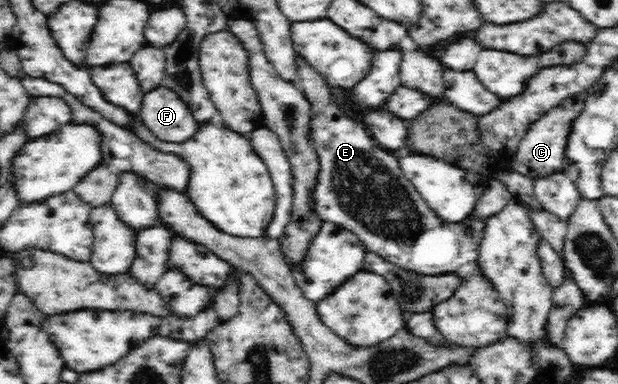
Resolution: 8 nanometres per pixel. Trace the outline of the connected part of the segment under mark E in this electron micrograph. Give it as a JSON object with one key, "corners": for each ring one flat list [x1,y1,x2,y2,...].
{"corners":[[296,54,296,66,298,67,296,86,305,95,310,106,309,143,318,161,315,182,308,193,309,210,321,221,336,223,359,235,366,251,375,252,399,268,419,273,421,276,455,272,461,265,477,262,478,243,482,236,484,221,475,221,471,223,471,227,466,227,465,223,449,223,439,219,425,204,421,194,403,177,397,159,387,151,375,147,372,135,367,133,366,127,345,113,327,79,301,54]]}

